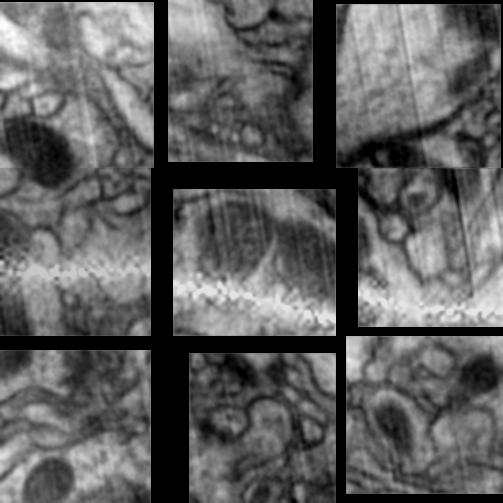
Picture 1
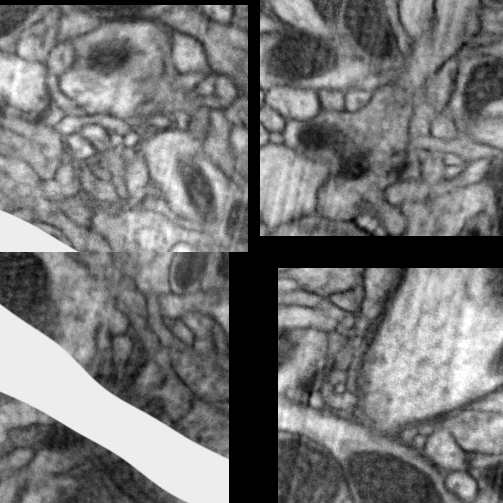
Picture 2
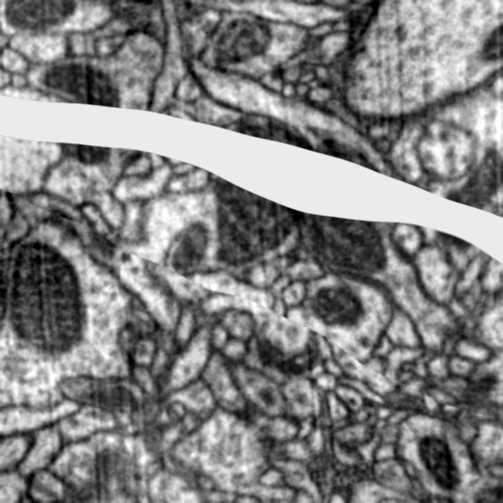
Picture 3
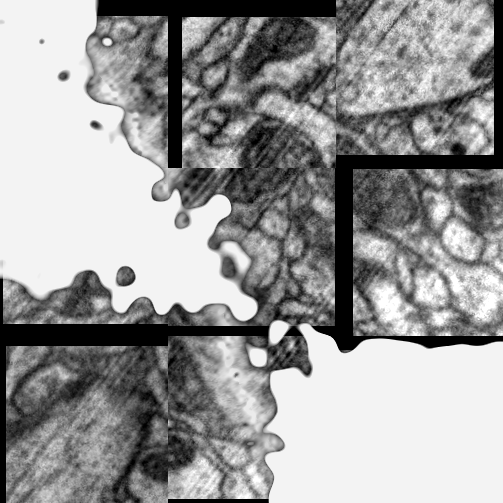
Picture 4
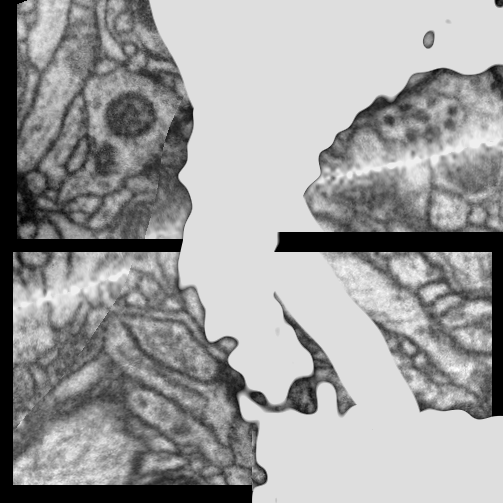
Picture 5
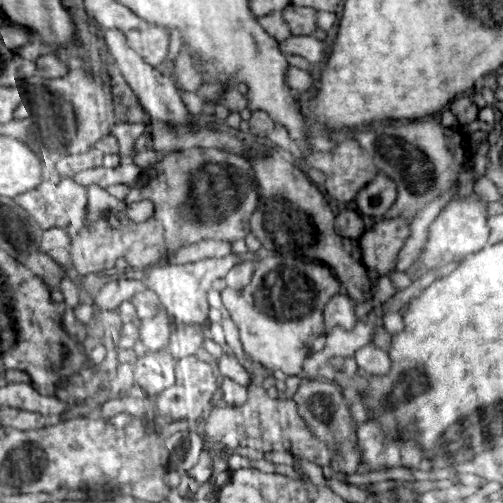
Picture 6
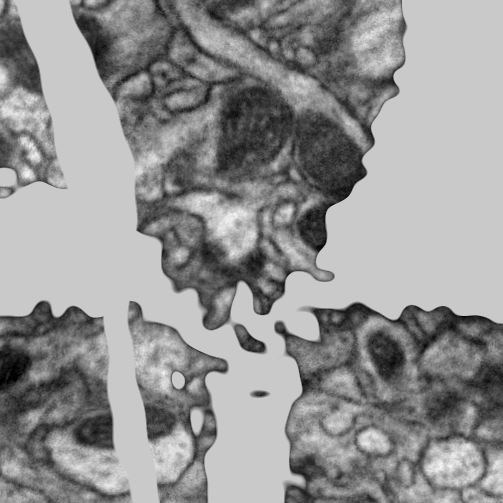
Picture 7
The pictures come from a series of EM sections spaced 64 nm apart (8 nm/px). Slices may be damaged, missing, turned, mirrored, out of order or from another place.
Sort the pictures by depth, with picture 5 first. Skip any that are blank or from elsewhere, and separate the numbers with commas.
5, 4, 2, 3, 7, 1, 6

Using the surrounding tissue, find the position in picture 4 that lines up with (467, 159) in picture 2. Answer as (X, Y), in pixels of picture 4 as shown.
(227, 118)

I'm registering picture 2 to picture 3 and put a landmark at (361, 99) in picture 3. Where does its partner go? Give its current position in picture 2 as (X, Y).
(387, 402)

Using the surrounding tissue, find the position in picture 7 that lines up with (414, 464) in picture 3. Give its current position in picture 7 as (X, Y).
(366, 371)

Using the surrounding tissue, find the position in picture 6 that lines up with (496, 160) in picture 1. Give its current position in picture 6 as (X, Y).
(483, 157)

